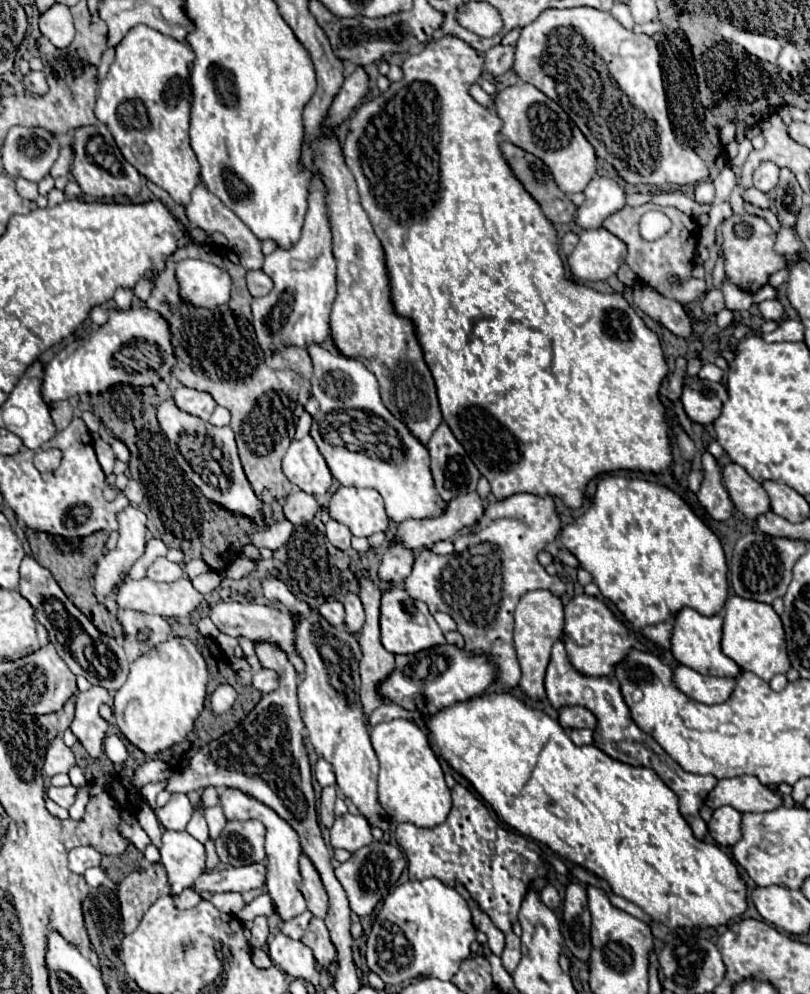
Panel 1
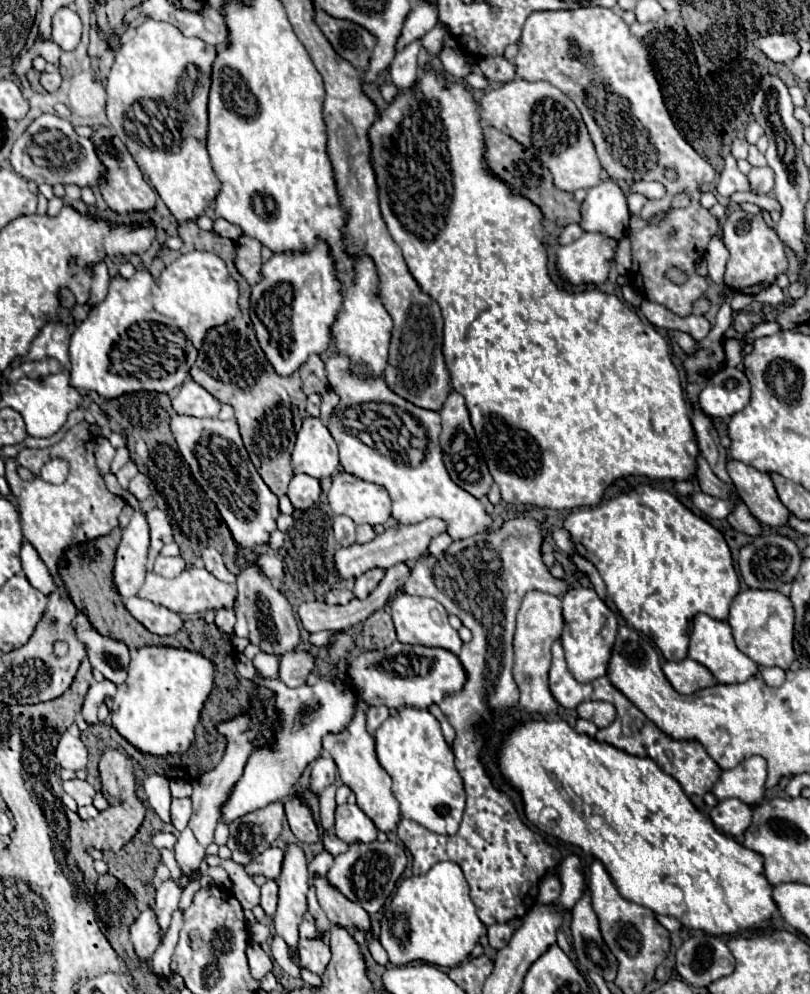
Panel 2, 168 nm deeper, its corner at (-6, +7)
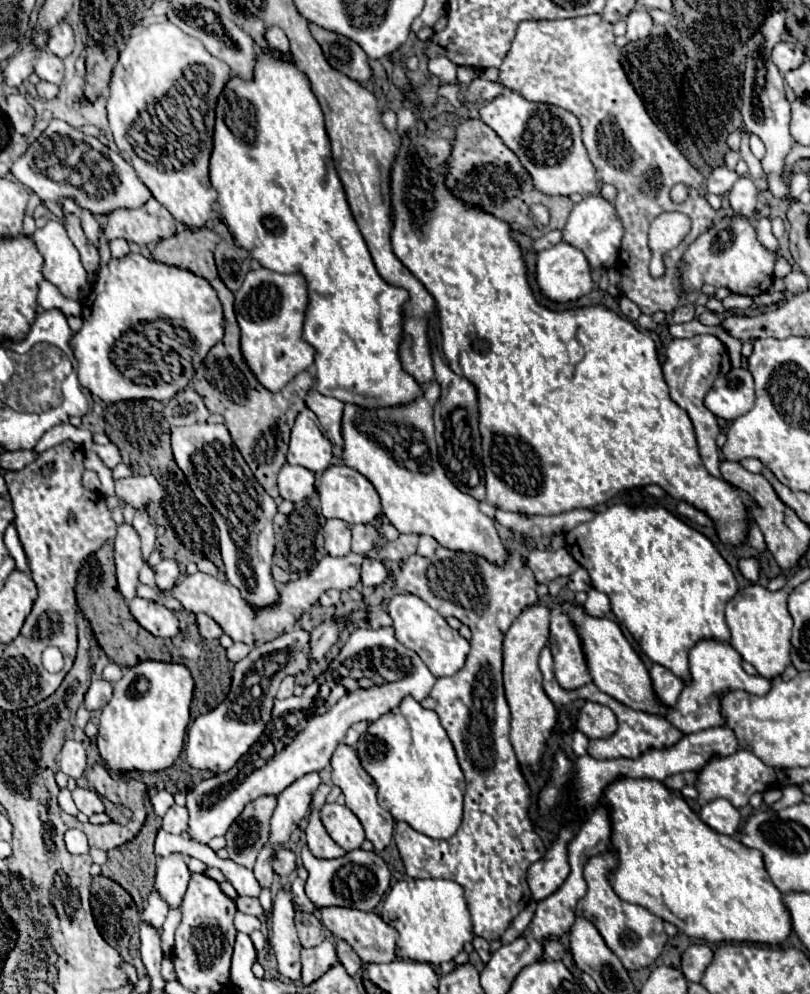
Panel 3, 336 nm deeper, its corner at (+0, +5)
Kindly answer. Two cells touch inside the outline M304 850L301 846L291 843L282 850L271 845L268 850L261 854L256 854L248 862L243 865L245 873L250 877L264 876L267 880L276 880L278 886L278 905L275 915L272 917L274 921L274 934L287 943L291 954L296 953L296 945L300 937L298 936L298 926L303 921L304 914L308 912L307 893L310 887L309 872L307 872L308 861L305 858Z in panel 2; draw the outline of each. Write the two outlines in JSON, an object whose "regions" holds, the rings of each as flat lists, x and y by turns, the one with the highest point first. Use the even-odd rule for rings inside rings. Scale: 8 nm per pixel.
{"regions":[[[291,843,284,848,284,858,281,867,281,873,277,877,276,884,278,886,278,905,275,915,272,917,274,921,274,934,287,943,291,954,296,953,296,945,300,937,298,936,298,926,303,921,304,914,308,912,307,893,310,887,309,872,307,872,308,861,305,858,304,850,301,846]],[[271,845,268,850,256,854,248,864,243,865,243,868,250,877,260,875,267,880,277,880,281,873,283,858,284,850]]]}

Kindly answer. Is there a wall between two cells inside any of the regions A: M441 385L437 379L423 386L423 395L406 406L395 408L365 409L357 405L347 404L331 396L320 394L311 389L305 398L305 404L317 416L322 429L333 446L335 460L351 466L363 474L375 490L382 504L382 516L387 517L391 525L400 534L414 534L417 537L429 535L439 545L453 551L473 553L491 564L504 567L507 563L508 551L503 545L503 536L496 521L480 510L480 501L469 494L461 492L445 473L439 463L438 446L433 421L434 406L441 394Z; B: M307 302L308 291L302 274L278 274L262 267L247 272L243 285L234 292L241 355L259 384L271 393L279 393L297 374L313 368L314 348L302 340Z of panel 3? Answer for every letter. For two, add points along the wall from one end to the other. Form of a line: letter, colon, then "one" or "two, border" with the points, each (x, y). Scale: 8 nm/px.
A: two, border (345, 403), (341, 418), (343, 446), (338, 460)
B: one

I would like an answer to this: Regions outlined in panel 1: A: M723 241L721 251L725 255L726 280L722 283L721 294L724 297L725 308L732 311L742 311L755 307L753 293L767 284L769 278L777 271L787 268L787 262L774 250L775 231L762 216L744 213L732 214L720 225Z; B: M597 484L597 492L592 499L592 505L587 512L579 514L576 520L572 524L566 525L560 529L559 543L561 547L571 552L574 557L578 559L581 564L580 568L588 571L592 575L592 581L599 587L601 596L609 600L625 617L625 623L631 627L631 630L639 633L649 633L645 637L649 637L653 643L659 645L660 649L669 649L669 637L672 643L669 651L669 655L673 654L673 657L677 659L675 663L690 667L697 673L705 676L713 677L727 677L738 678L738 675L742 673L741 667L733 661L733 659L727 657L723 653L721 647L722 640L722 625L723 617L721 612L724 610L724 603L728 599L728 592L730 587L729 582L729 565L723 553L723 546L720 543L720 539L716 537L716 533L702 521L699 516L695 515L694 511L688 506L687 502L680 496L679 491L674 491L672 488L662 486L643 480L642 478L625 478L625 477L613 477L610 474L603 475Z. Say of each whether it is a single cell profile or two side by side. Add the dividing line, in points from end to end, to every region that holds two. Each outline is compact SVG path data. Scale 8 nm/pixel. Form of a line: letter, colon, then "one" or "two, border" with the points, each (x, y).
A: two, border (725, 280), (732, 282), (751, 294)
B: two, border (720, 613), (706, 616), (689, 606), (685, 606), (675, 616), (671, 637)

